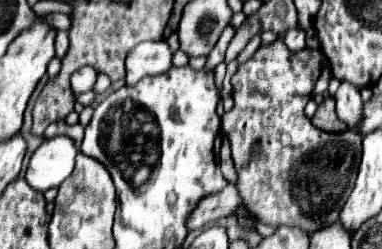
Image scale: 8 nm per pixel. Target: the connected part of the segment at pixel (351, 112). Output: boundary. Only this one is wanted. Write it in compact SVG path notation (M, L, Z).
M342 81L334 97L336 97L338 119L344 121L348 127L356 129L358 123L362 123L362 115L364 115L364 103L360 97L360 91L354 85Z

